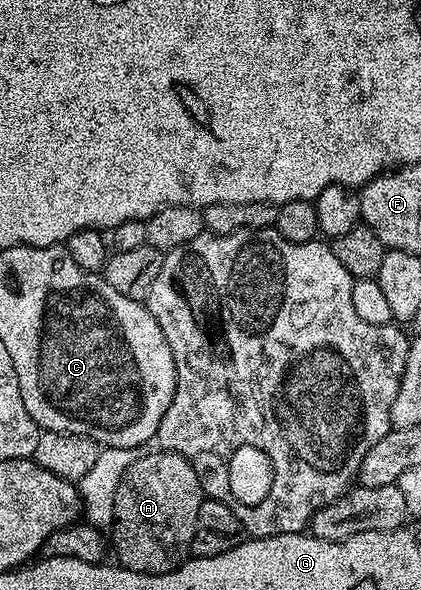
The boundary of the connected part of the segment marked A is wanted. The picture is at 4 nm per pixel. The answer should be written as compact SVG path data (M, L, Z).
M150 452L126 469L114 492L113 522L110 546L116 549L115 561L126 570L143 574L165 574L177 570L189 557L194 540L194 524L198 524L198 508L206 500L204 486L192 465L180 454Z

